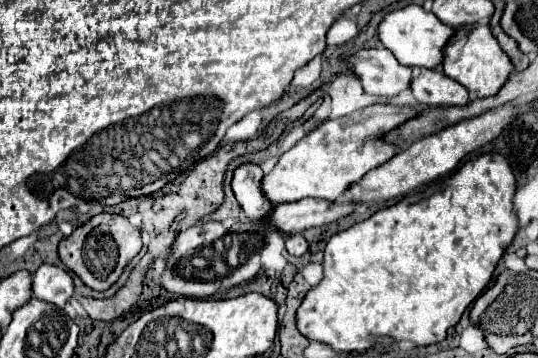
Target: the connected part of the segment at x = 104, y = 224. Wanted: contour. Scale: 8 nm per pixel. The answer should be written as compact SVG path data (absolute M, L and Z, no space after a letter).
M100 213L82 227L78 227L70 237L60 241L58 257L70 271L74 271L82 279L86 287L94 291L106 291L120 279L124 267L140 253L140 249L140 231L136 231L126 217Z

